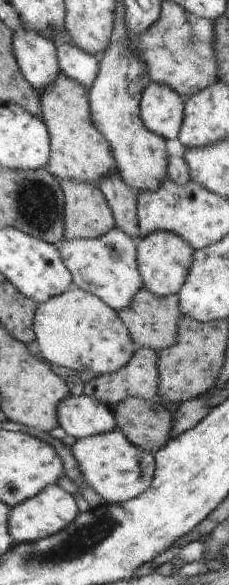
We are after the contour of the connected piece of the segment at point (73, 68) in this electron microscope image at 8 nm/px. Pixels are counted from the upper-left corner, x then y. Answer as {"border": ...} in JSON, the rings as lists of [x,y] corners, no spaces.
{"border":[[[67,43],[56,44],[56,51],[60,72],[90,89],[99,70],[99,59]]]}

